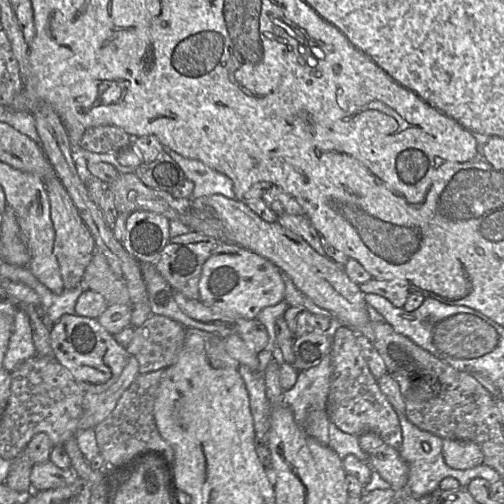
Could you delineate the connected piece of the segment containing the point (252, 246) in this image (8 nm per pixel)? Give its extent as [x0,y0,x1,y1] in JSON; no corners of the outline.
[194,194,372,334]

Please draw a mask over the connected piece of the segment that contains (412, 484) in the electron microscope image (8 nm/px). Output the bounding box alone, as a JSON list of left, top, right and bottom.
[395,415,501,502]

